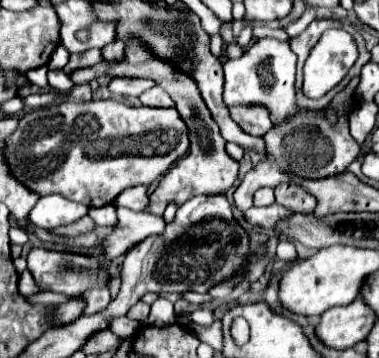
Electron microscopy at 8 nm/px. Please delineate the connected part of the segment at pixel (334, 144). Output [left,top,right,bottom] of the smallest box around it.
[234,112,360,212]

